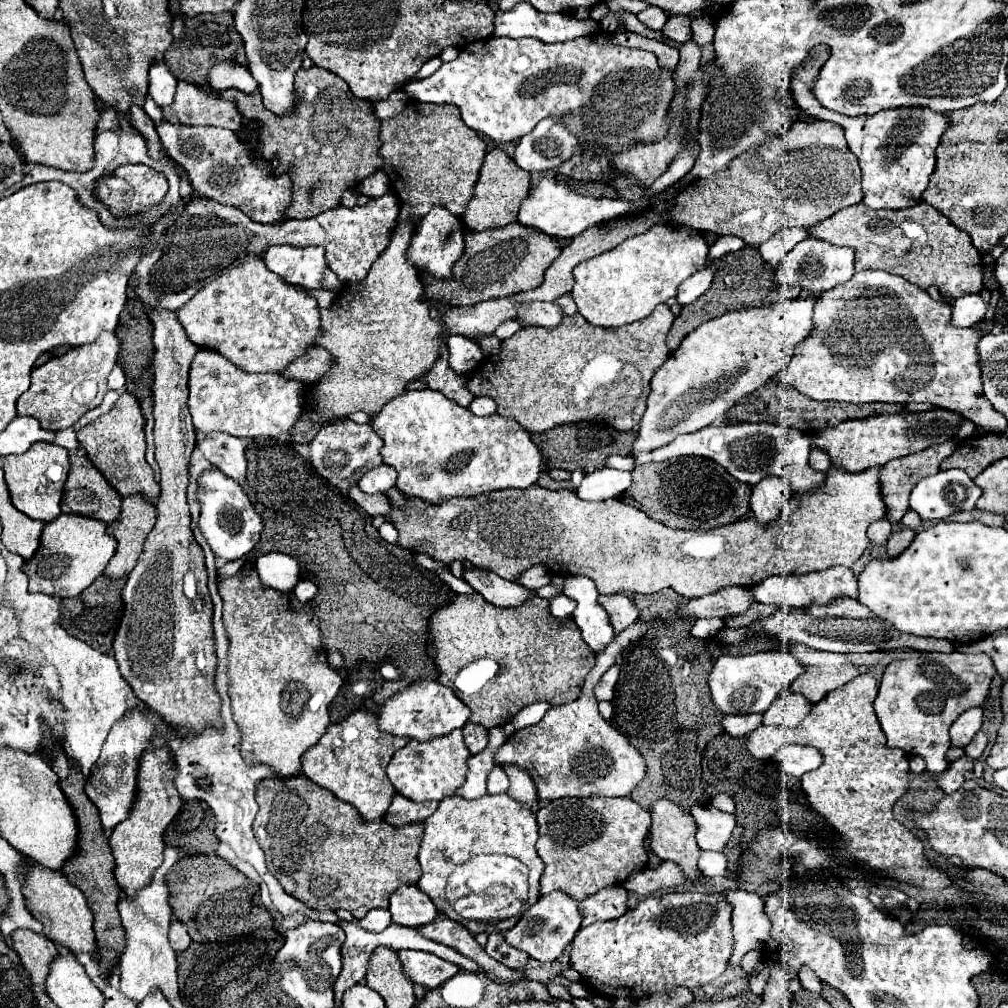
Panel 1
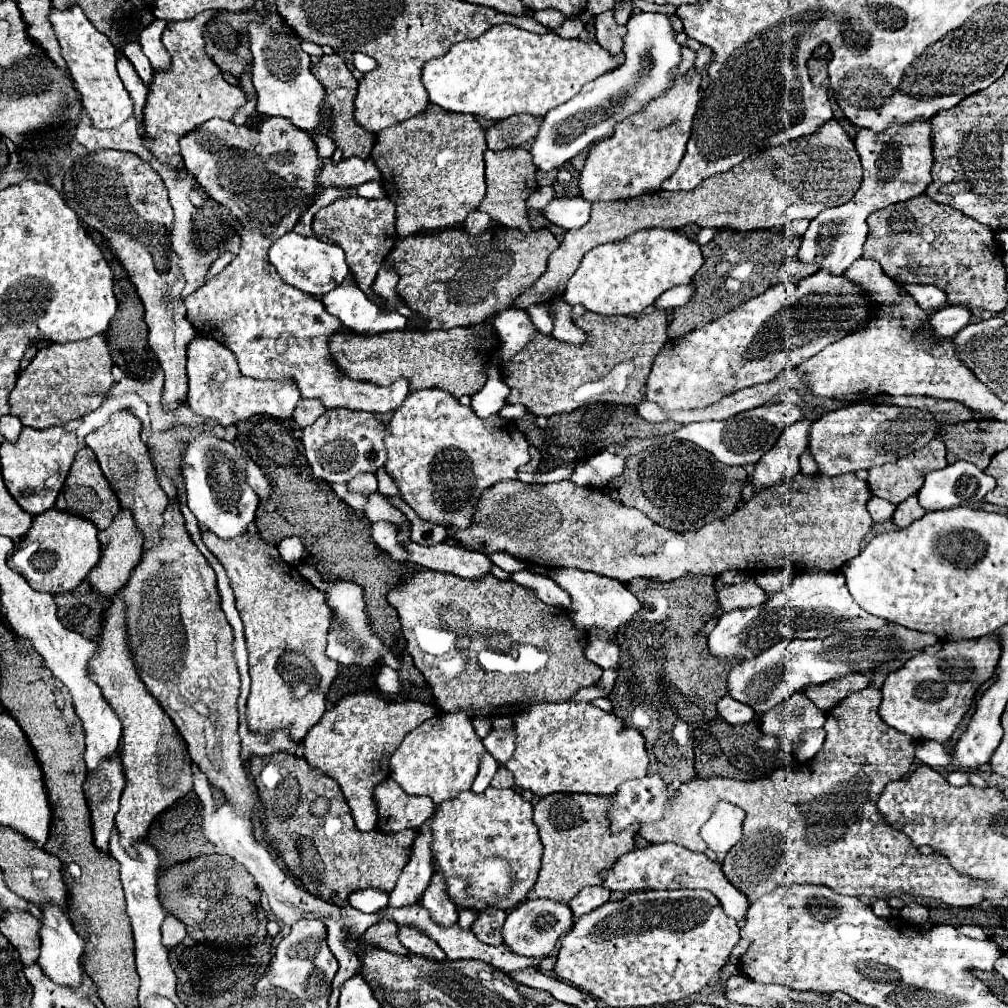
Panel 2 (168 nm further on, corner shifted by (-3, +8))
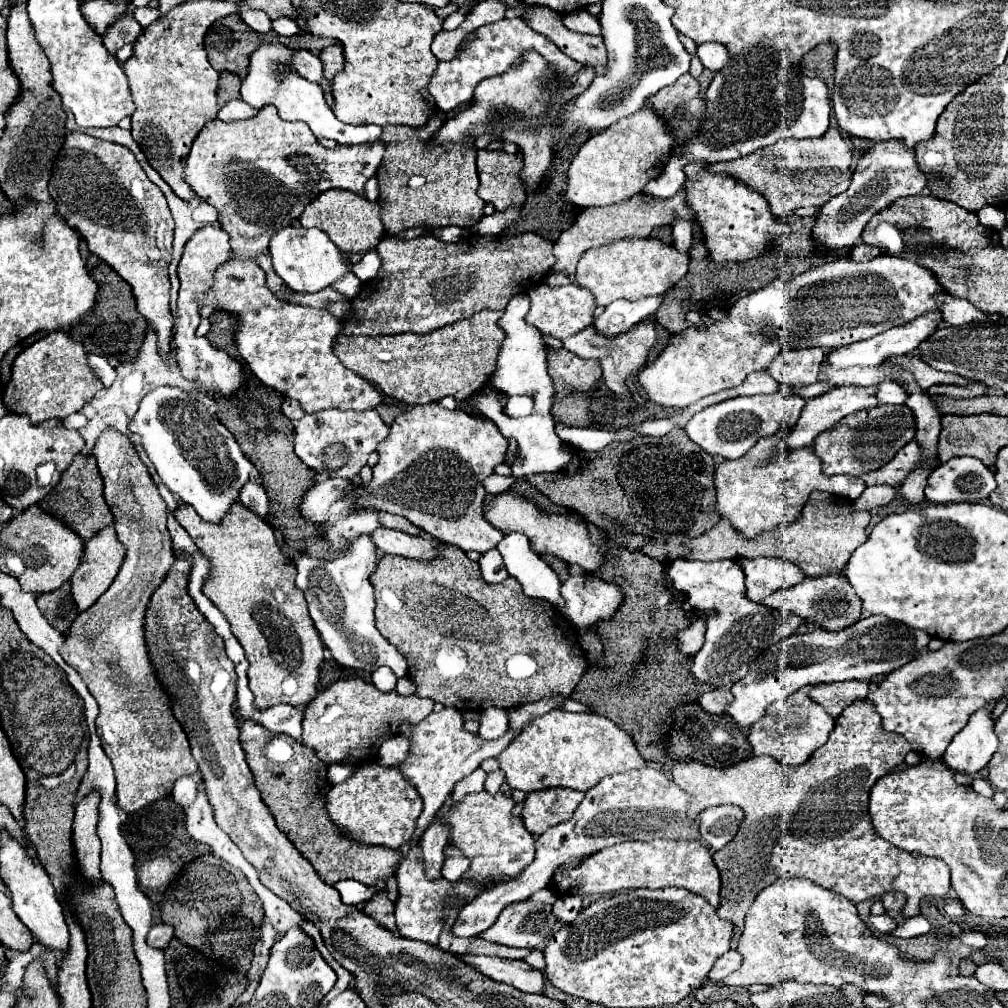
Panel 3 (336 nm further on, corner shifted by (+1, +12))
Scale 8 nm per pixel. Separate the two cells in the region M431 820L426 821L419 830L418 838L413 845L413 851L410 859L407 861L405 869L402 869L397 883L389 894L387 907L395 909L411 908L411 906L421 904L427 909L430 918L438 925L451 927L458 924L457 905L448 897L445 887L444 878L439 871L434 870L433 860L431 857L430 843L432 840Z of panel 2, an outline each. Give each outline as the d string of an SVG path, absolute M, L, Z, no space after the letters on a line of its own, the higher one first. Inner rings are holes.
M431 820L426 821L419 830L411 857L407 861L405 869L402 869L394 889L389 894L387 907L411 908L421 902L435 873L430 849L432 840L430 824Z
M435 871L420 904L427 909L436 924L451 927L458 924L459 915L457 905L448 897L445 887L443 876Z

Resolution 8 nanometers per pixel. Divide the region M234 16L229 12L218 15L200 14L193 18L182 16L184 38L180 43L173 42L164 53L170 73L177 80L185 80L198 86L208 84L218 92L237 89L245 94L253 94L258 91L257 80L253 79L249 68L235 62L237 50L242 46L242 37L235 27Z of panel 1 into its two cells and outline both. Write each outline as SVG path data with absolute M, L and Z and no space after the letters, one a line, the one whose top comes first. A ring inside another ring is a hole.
M200 14L189 18L182 16L185 35L180 43L173 44L165 51L164 60L169 64L170 73L178 80L203 86L208 84L209 72L218 62L235 60L237 50L242 46L242 37L234 24L235 14Z
M235 60L216 63L210 69L208 85L218 92L237 89L245 94L253 94L258 91L257 80L253 79L249 68L239 65Z

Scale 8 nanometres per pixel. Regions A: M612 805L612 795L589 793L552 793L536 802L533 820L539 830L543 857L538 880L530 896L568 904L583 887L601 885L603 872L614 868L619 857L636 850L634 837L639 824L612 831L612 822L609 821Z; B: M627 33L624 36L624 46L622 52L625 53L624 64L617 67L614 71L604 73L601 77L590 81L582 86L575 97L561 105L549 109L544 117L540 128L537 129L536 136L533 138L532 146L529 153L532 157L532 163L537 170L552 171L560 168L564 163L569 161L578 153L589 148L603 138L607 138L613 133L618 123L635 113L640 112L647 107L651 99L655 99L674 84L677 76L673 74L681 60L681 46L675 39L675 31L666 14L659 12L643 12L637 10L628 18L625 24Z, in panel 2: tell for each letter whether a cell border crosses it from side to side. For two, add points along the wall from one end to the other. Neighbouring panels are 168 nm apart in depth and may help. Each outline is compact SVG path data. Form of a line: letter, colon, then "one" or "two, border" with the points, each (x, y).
A: one
B: one

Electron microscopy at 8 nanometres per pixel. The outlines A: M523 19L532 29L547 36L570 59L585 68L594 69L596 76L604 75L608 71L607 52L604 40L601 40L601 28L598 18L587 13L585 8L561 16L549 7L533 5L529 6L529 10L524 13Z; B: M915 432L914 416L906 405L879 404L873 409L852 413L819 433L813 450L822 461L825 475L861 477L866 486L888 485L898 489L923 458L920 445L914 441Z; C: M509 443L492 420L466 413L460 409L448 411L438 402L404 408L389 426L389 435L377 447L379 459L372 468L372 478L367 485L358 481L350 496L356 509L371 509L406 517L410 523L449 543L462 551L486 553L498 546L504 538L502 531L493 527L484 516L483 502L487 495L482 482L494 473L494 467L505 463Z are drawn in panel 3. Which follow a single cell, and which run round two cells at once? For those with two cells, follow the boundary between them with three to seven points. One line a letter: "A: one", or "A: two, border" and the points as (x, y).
A: two, border (563, 16), (561, 21), (568, 28), (576, 32), (600, 36)
B: two, border (913, 440), (910, 440), (885, 464), (860, 476)
C: one

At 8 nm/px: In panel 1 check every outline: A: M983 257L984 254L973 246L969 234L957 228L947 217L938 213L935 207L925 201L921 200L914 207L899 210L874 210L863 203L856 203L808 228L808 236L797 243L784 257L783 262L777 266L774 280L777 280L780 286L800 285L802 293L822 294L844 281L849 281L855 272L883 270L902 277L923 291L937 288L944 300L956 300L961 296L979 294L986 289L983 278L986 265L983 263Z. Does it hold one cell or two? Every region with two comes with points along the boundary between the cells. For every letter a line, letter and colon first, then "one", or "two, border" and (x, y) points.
A: two, border (808, 236), (817, 236), (836, 246), (851, 248), (854, 252), (853, 267), (856, 271)

